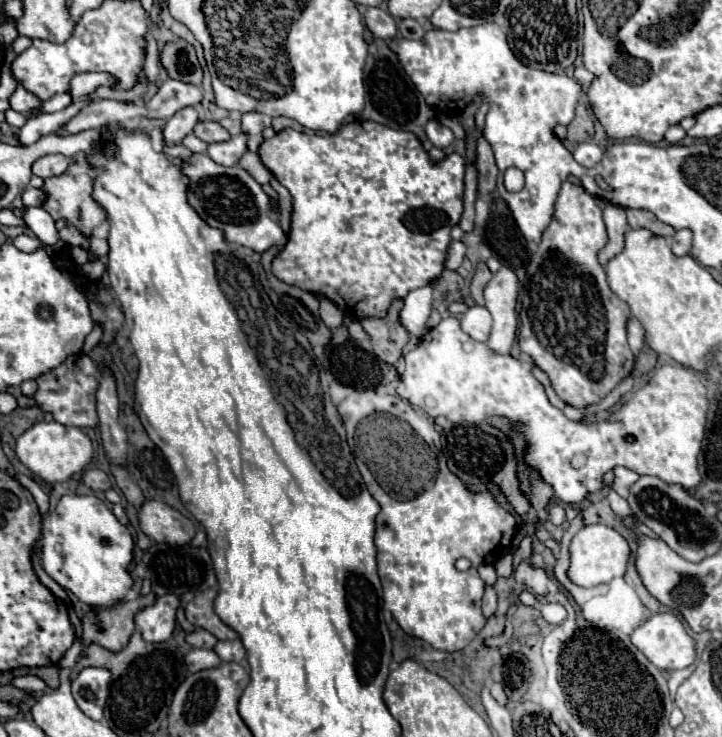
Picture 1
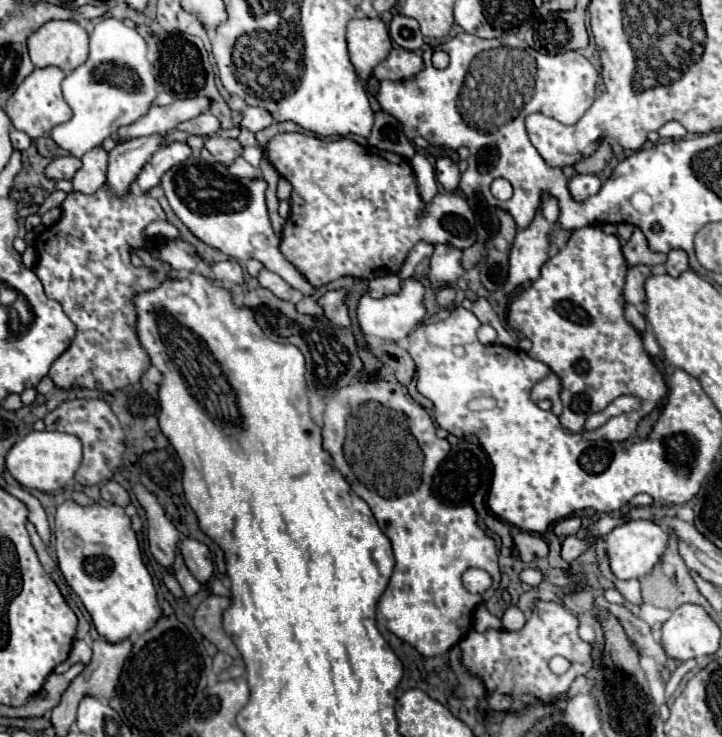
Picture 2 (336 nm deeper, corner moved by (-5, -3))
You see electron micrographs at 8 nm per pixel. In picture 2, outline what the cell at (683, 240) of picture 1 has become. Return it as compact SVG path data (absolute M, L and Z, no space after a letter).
M676 248L676 250L672 250L672 252L668 254L666 272L668 272L670 276L678 276L678 274L682 274L682 272L688 270L688 268L690 268L690 266L688 266L688 254L686 254L684 250Z

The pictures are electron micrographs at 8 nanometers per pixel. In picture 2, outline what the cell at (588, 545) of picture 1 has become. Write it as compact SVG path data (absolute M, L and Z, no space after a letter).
M630 520L618 528L614 528L606 536L606 554L610 562L610 570L618 580L630 580L630 578L640 578L646 576L654 564L660 560L660 556L666 550L668 534L662 526L654 524L652 520Z

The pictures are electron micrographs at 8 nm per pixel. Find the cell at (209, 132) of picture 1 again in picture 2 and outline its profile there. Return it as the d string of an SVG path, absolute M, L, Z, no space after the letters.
M218 134L214 136L208 136L204 140L204 146L208 148L208 152L214 156L216 162L220 164L232 164L234 158L238 158L242 154L242 146L238 140L232 140L232 138L222 138Z

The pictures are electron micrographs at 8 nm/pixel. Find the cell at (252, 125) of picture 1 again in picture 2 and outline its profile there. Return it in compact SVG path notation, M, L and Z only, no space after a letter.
M246 108L246 112L242 114L240 126L250 130L250 132L260 132L266 126L270 126L272 122L274 122L274 118L264 108Z

